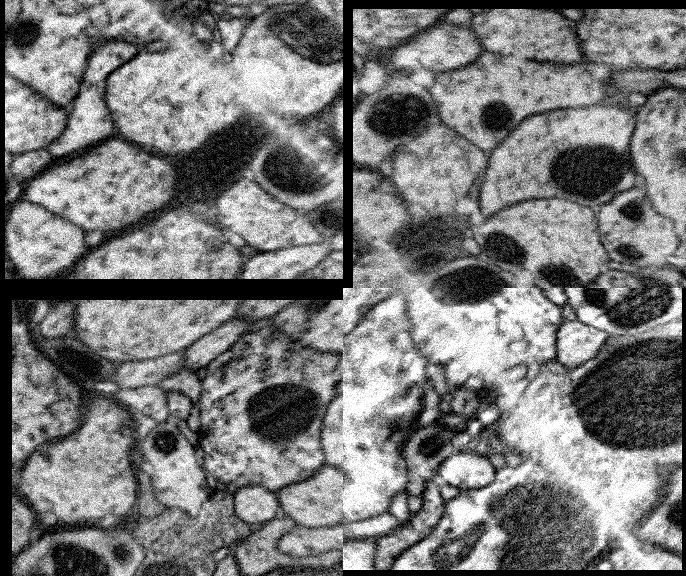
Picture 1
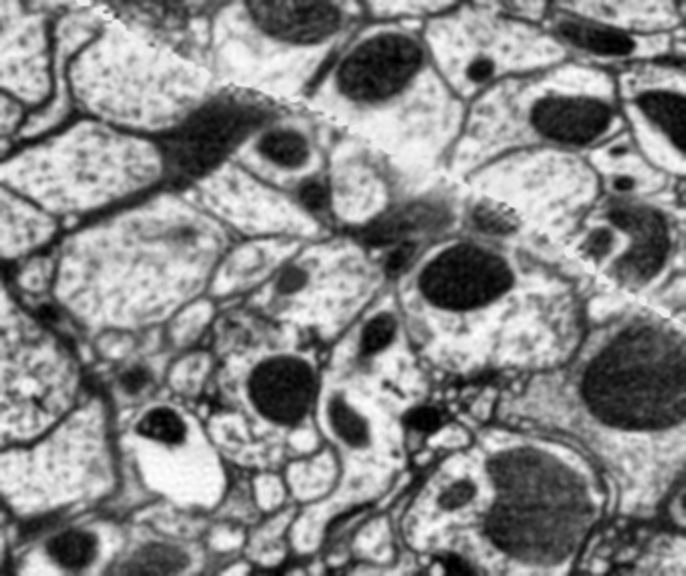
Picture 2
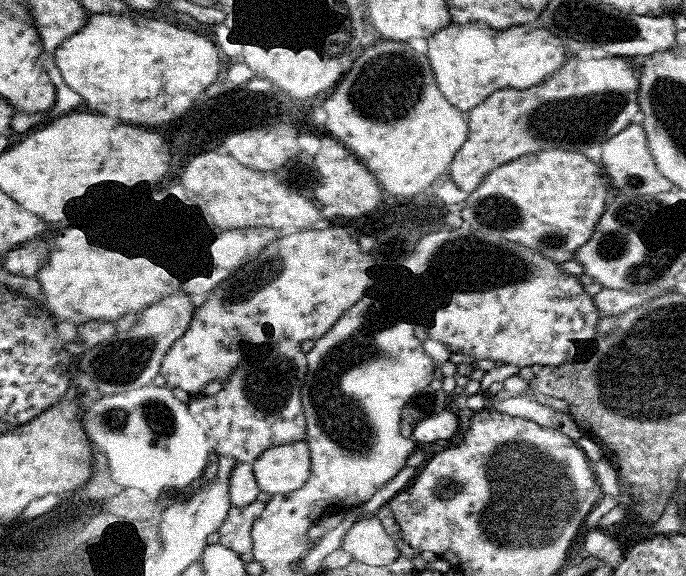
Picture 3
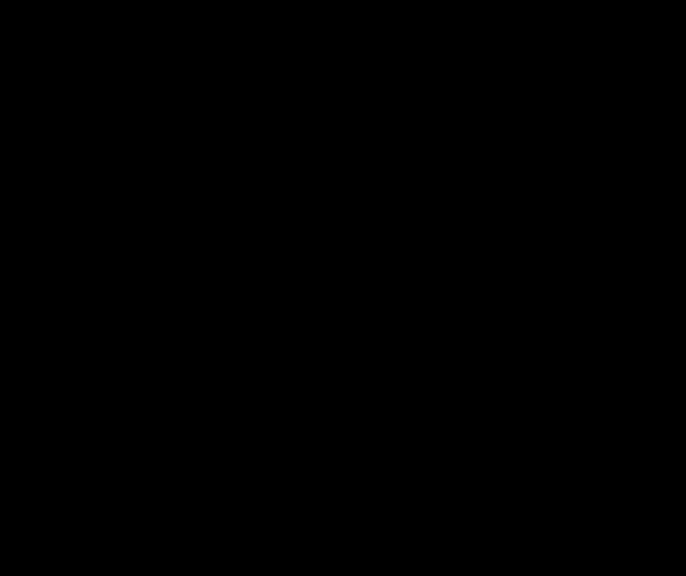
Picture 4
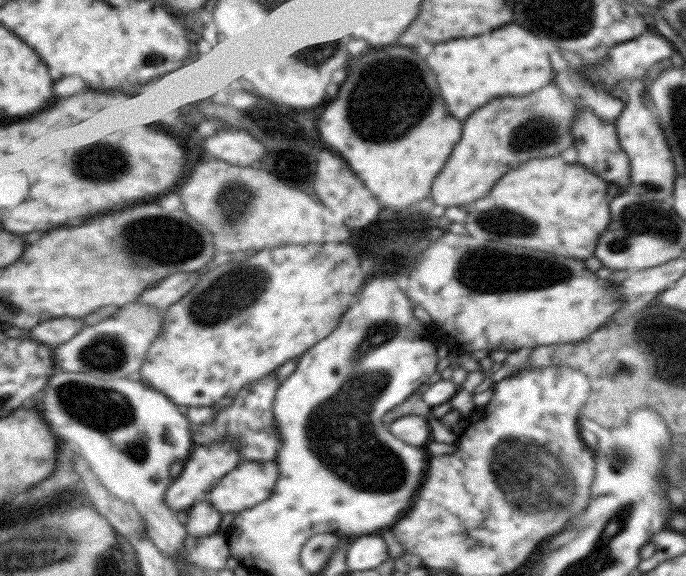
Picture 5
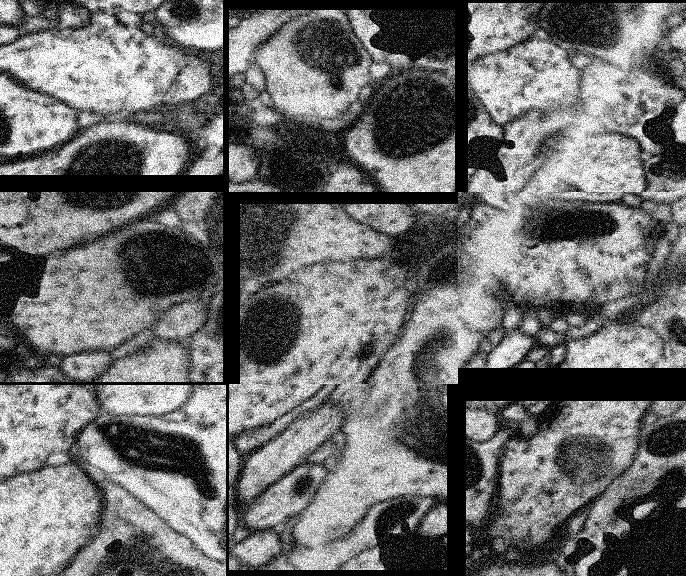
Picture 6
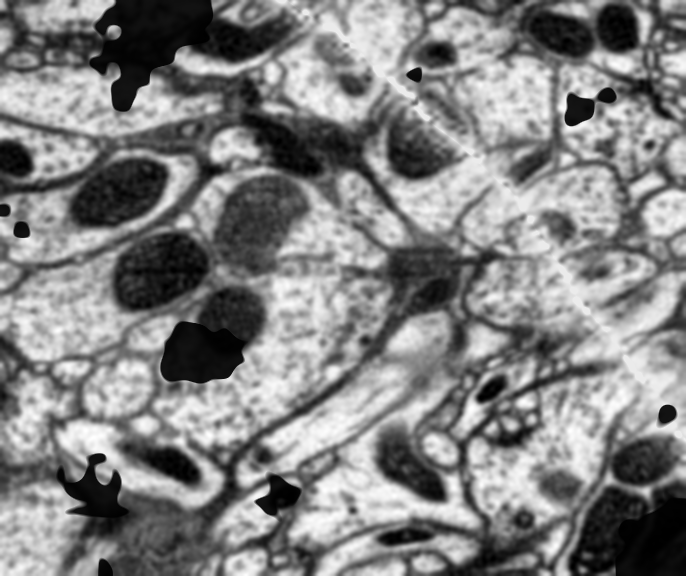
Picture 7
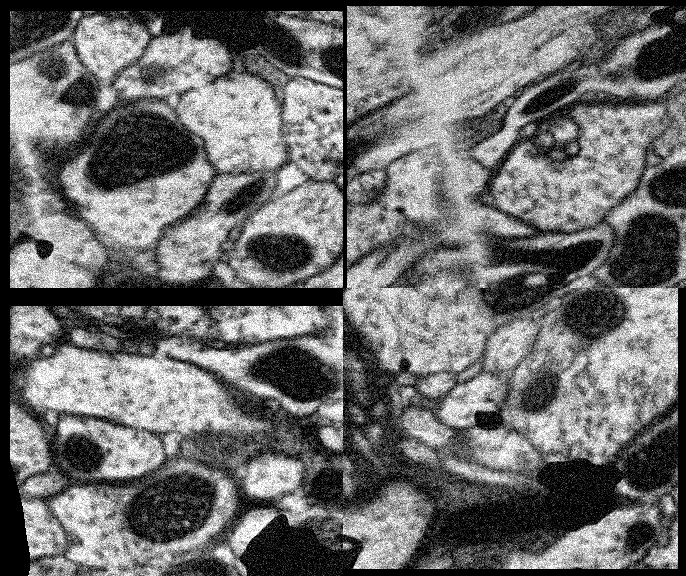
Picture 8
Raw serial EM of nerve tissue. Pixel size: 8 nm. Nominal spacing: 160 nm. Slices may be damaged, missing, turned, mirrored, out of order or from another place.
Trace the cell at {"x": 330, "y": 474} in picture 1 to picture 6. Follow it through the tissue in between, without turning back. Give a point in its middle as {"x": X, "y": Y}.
{"x": 291, "y": 494}

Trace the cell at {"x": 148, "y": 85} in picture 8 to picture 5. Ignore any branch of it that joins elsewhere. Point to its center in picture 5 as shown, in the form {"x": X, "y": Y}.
{"x": 450, "y": 11}

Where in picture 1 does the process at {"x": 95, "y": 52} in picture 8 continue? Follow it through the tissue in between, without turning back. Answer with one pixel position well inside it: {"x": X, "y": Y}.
{"x": 447, "y": 47}

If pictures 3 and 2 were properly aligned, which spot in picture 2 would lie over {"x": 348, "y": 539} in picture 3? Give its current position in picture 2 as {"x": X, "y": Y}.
{"x": 365, "y": 546}

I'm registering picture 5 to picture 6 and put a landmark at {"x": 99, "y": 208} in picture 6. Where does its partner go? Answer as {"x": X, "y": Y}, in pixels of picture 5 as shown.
{"x": 91, "y": 189}

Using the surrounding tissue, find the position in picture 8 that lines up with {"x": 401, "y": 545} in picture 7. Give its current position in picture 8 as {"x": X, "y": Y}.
{"x": 439, "y": 283}

